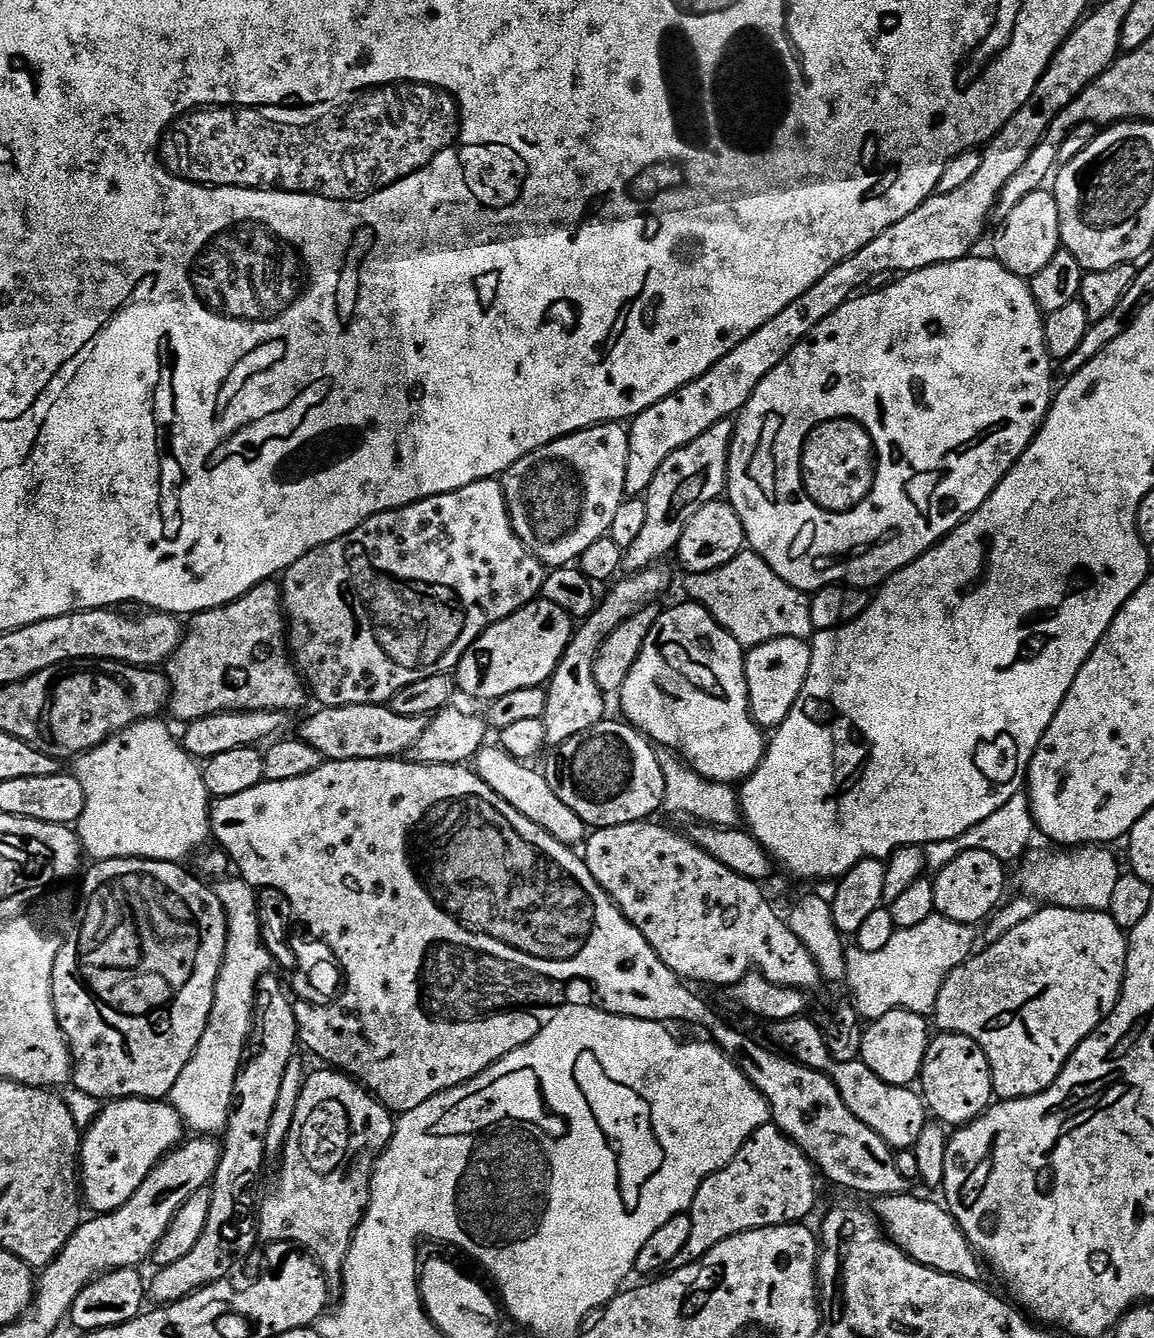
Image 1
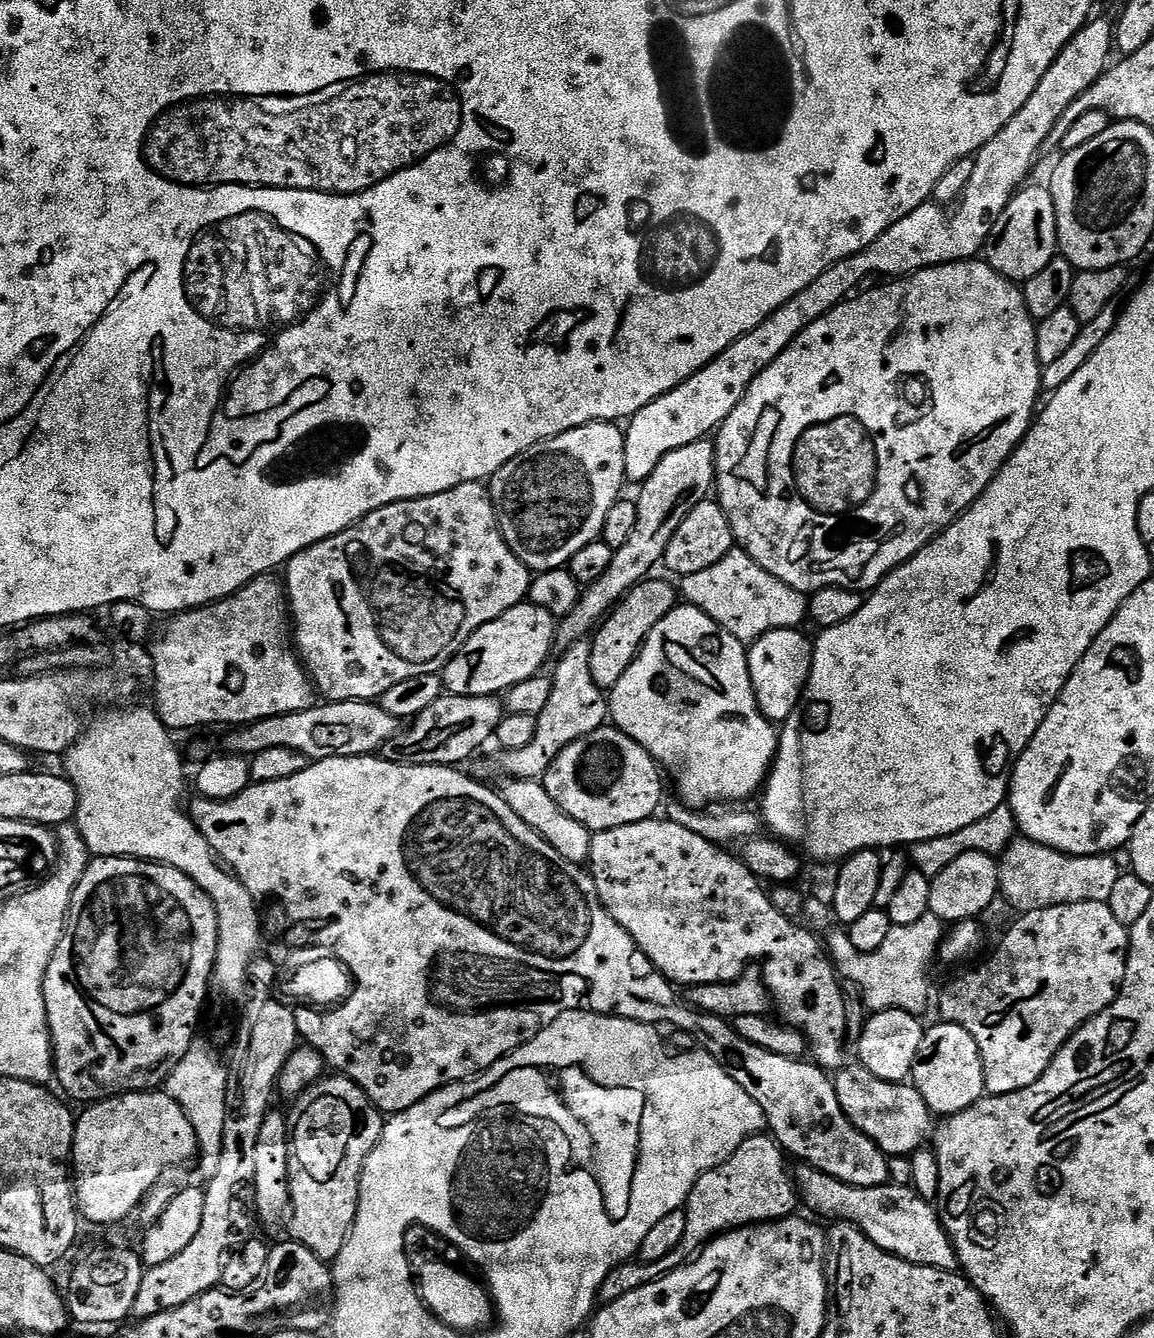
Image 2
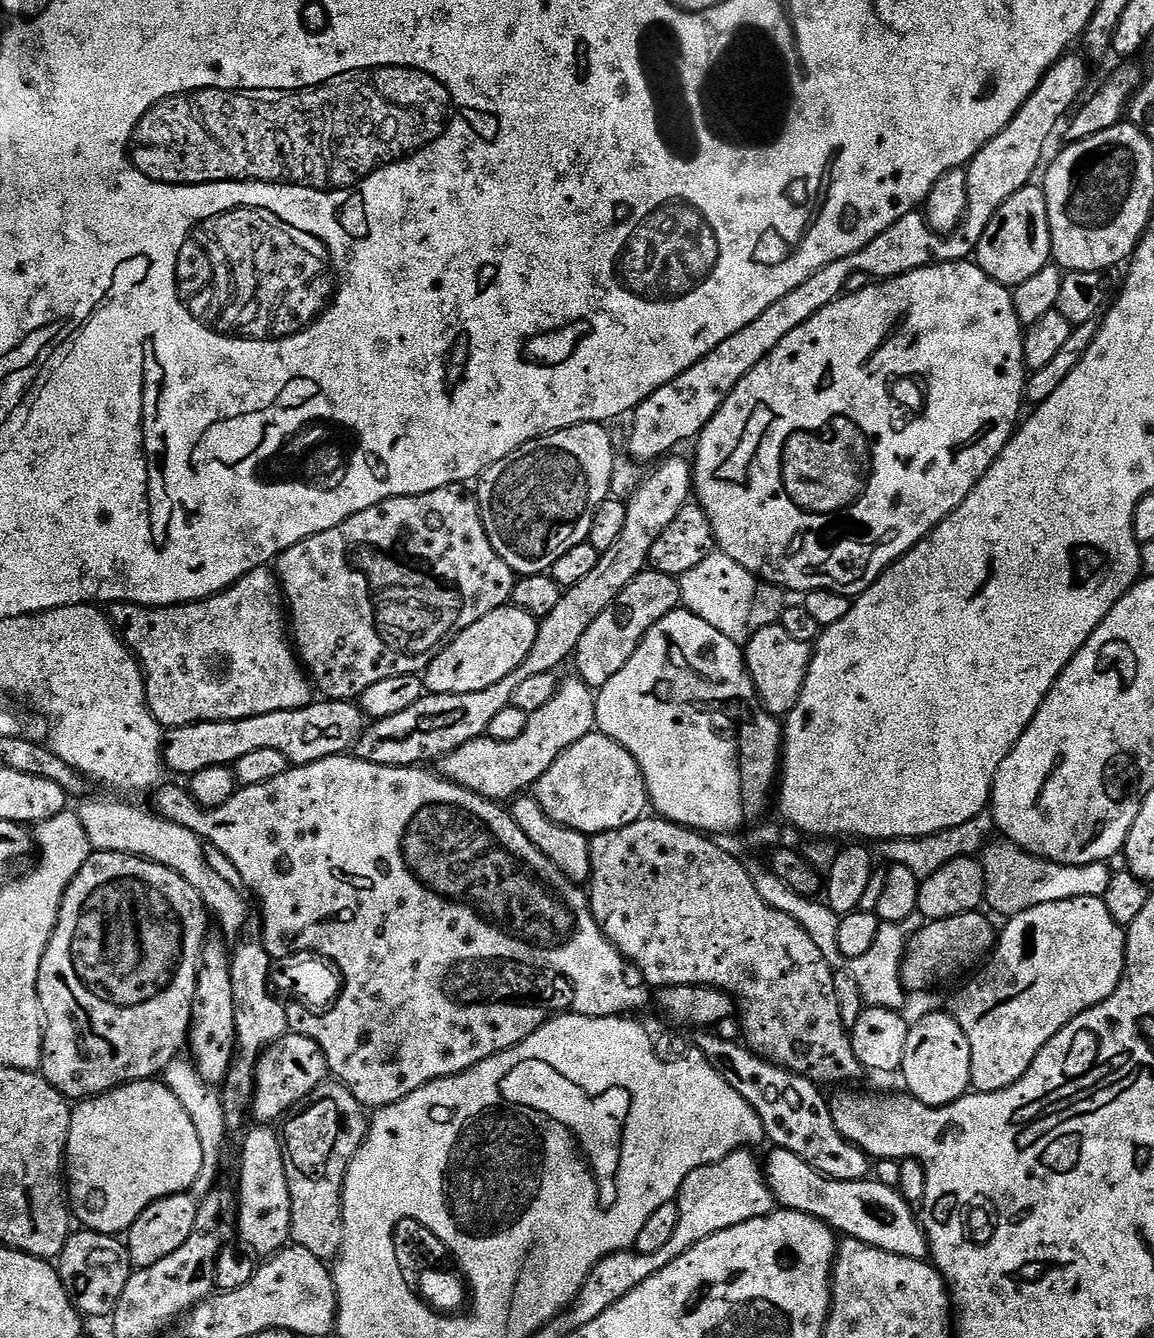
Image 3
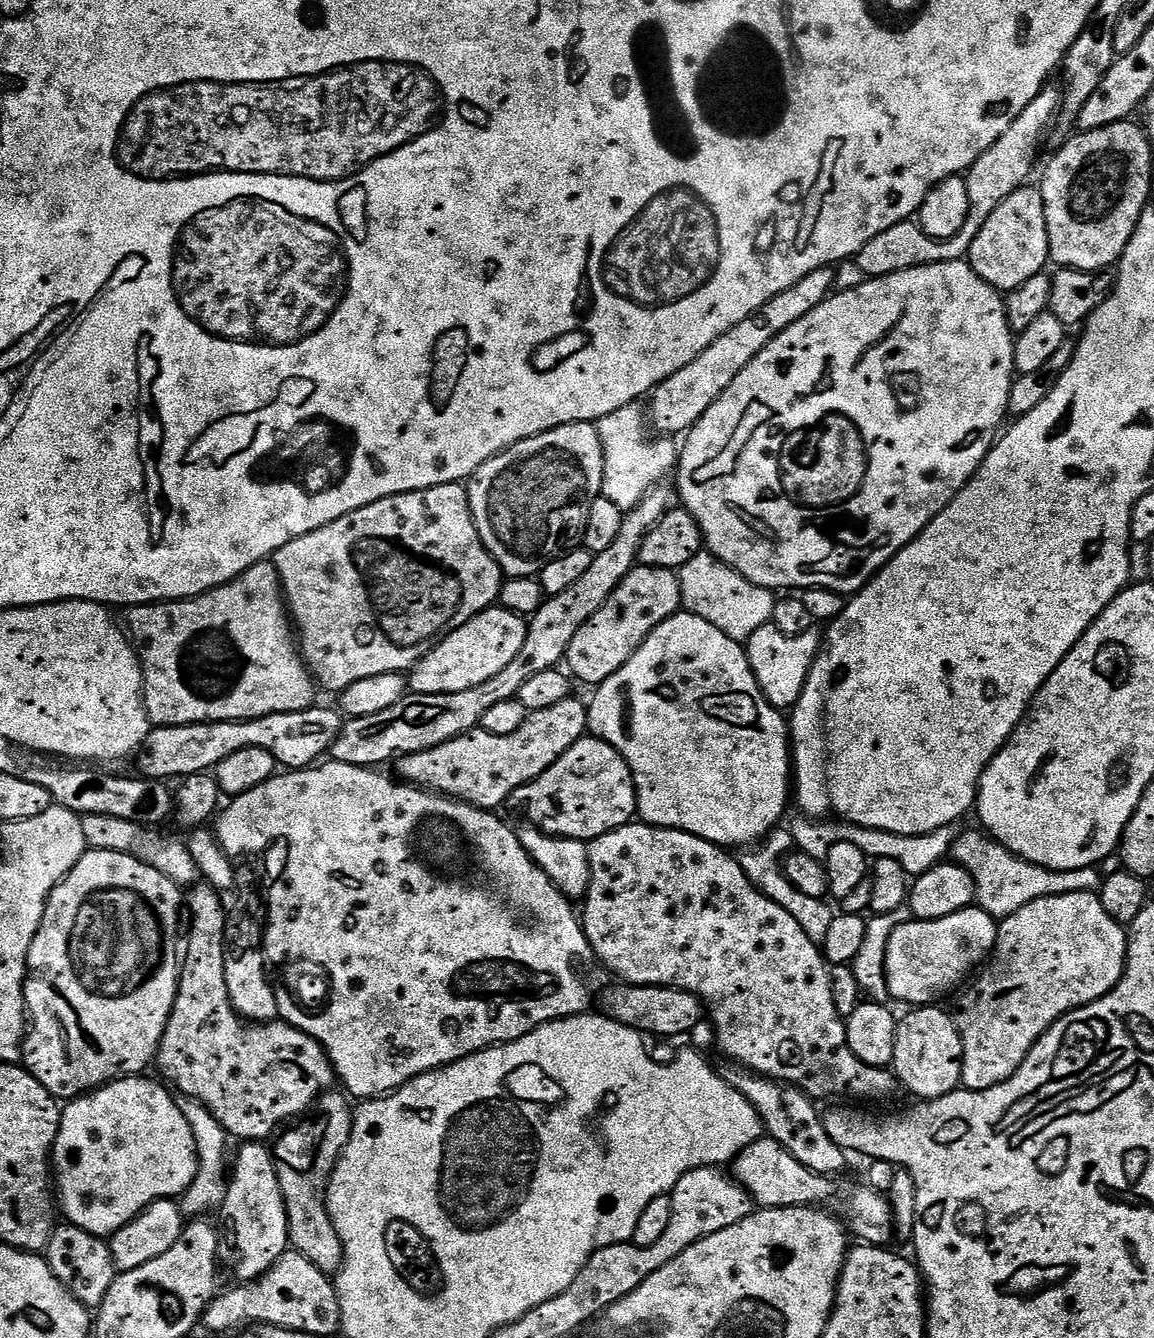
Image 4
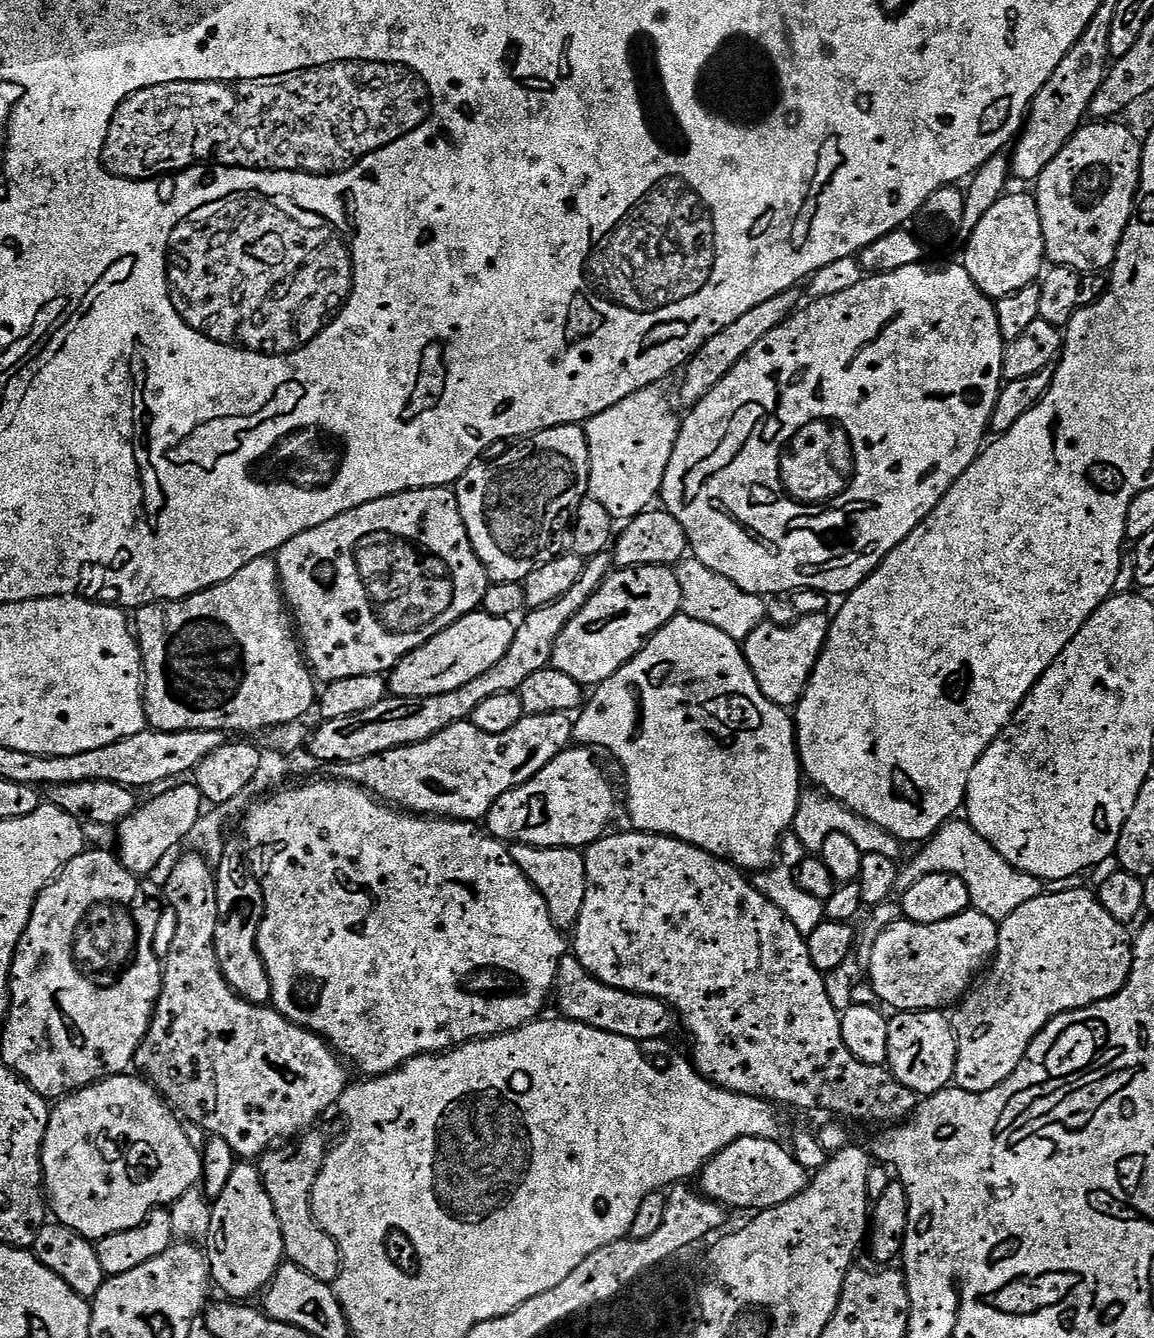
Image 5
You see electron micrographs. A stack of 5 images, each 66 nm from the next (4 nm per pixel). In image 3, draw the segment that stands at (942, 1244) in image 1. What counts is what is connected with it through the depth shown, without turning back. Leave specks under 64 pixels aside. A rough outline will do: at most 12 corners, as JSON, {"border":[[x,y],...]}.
{"border":[[773,1147],[781,1209],[895,1256],[929,1255],[923,1223],[874,1178],[823,1176]]}

